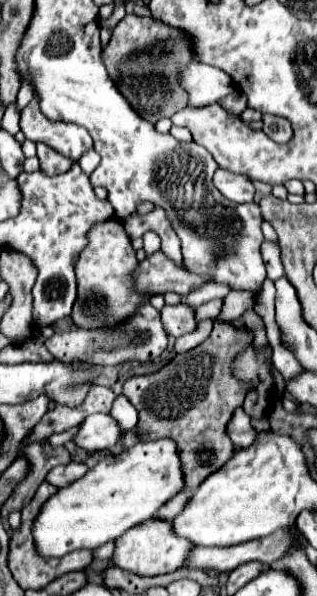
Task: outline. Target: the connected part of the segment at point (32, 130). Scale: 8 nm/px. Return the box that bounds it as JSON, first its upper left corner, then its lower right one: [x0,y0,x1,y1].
[20,99,92,161]

